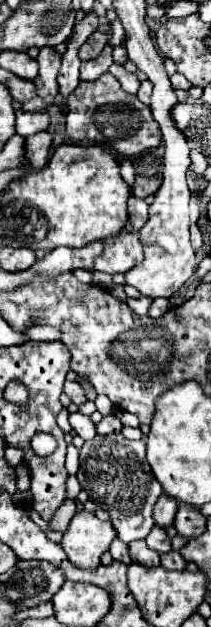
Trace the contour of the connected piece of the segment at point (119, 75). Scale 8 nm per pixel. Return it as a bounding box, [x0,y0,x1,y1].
[109,62,139,94]

